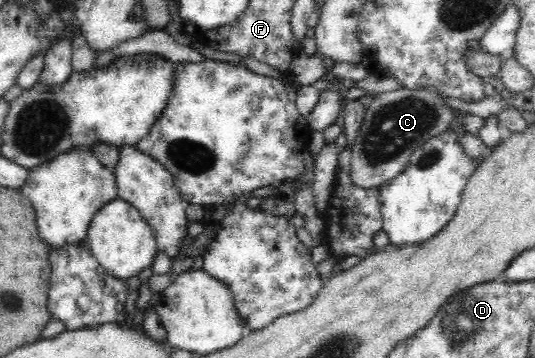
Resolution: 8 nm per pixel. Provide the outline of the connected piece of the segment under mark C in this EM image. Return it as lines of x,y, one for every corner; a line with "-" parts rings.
399,89
377,94
370,106
365,108
362,126
351,146
349,183
366,190
381,187
402,172
409,156
422,146
424,140
442,134
454,120
454,109
434,93

